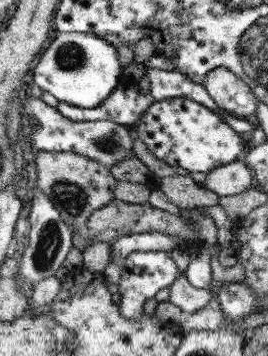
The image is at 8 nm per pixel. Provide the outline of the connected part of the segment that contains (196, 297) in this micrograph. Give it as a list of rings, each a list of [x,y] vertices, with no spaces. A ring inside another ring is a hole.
[[[184,271],[180,272],[180,275],[176,277],[176,281],[169,288],[169,301],[178,306],[185,315],[204,308],[212,300],[210,288],[196,288],[192,286]]]

